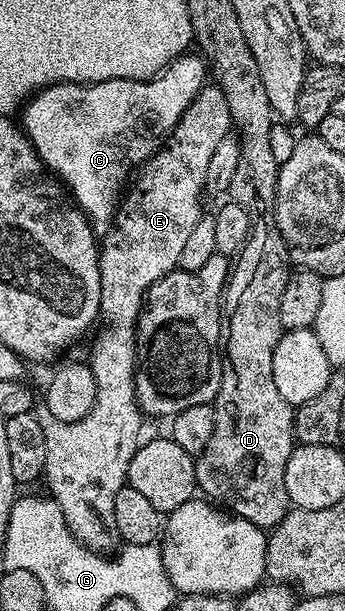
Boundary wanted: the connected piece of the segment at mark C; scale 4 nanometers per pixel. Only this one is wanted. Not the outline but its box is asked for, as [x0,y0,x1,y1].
[19,52,207,224]

